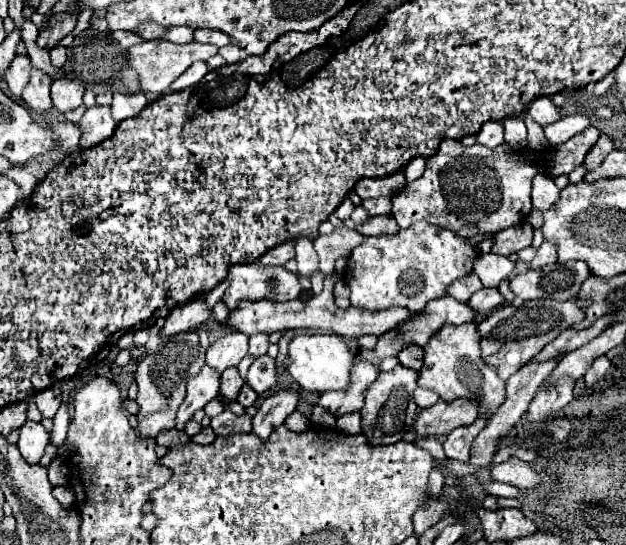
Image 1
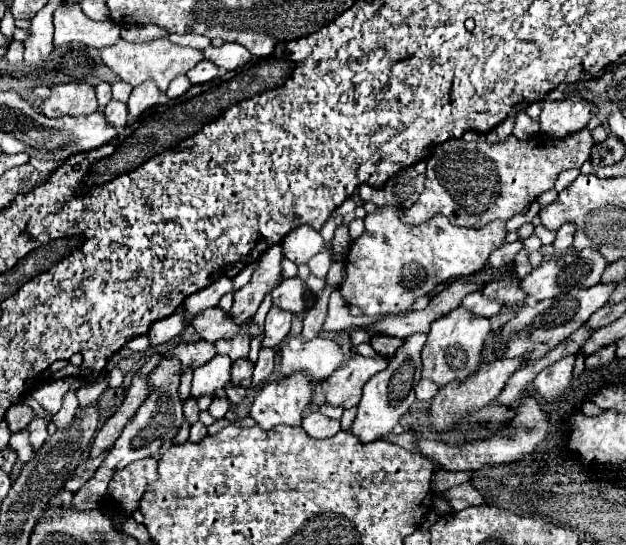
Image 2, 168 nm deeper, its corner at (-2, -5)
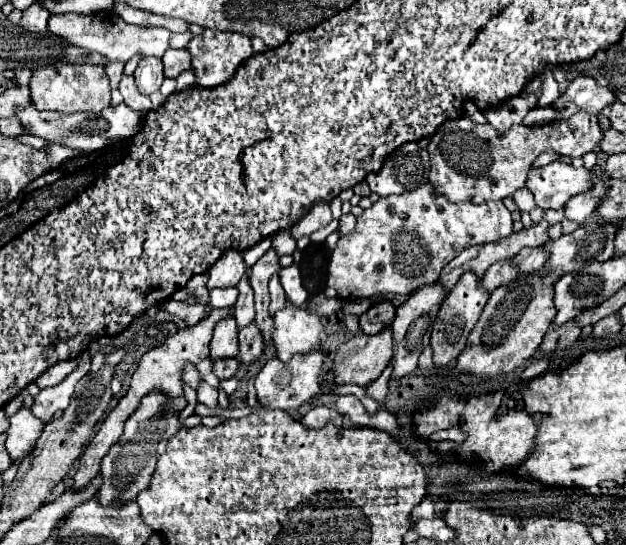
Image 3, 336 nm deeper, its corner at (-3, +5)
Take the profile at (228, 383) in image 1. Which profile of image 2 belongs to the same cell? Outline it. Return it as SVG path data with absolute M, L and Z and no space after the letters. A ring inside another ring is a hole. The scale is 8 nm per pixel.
M238 359L238 363L232 365L232 385L240 385L240 387L250 387L252 381L252 369L254 365L248 359Z

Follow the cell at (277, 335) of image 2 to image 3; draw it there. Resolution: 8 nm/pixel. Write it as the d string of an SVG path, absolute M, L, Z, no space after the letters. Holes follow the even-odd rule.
M275 273L269 281L269 297L271 297L271 305L269 305L269 311L275 313L277 309L281 309L285 305L285 291L279 283L279 275Z

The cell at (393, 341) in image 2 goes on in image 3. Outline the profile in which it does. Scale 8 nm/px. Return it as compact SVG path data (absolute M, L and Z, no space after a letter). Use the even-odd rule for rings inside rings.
M381 301L371 305L361 317L359 317L359 327L363 333L379 333L385 325L389 325L395 317L395 307L389 301Z

